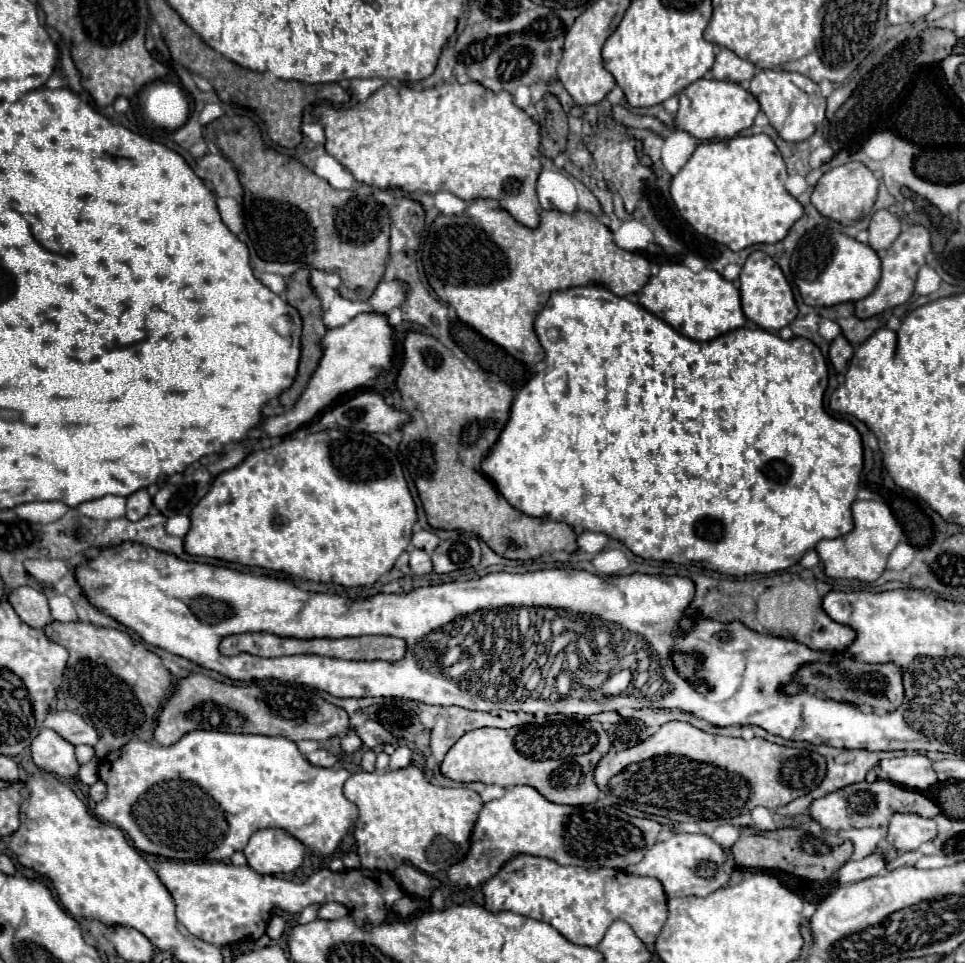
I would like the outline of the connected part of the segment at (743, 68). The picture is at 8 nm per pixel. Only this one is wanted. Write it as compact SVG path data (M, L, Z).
M720 49L716 55L716 63L712 67L712 75L714 79L720 79L720 81L746 85L756 75L756 65L750 63L748 59L740 59L730 49Z

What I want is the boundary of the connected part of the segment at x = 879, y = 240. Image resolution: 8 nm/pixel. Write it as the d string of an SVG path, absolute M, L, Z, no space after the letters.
M880 209L872 215L870 219L870 241L868 245L874 249L874 251L882 251L882 249L888 249L896 237L900 235L900 219L890 213L888 209Z

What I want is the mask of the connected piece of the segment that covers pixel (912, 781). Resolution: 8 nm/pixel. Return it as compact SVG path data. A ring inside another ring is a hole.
M926 755L884 759L878 767L882 775L886 775L890 781L914 791L926 791L938 783L932 761Z

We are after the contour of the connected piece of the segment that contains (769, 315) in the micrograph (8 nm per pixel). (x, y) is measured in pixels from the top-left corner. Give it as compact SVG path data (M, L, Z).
M754 251L748 255L740 273L740 297L742 297L744 315L766 331L770 329L778 331L790 325L798 315L798 307L796 307L790 283L786 281L780 265L764 251Z

